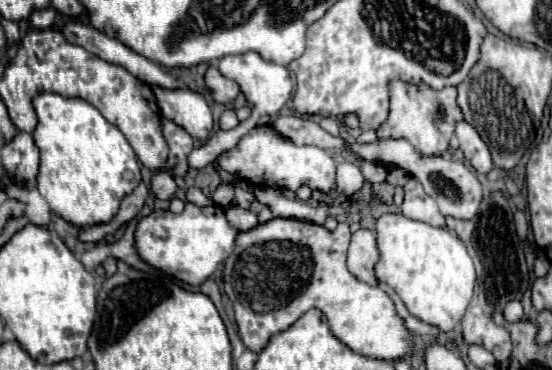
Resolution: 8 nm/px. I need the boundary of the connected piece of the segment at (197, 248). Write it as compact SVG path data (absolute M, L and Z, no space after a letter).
M186 202L184 212L180 214L156 210L142 218L136 230L136 248L140 256L154 268L164 270L190 286L200 286L230 256L236 236L238 230L228 224L222 206L214 204L200 208Z

